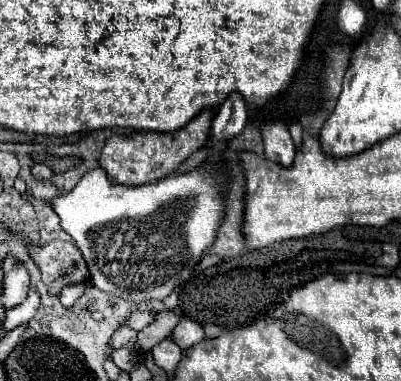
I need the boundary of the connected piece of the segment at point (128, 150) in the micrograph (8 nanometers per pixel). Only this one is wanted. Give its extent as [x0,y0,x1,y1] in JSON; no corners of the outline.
[98,110,214,186]

